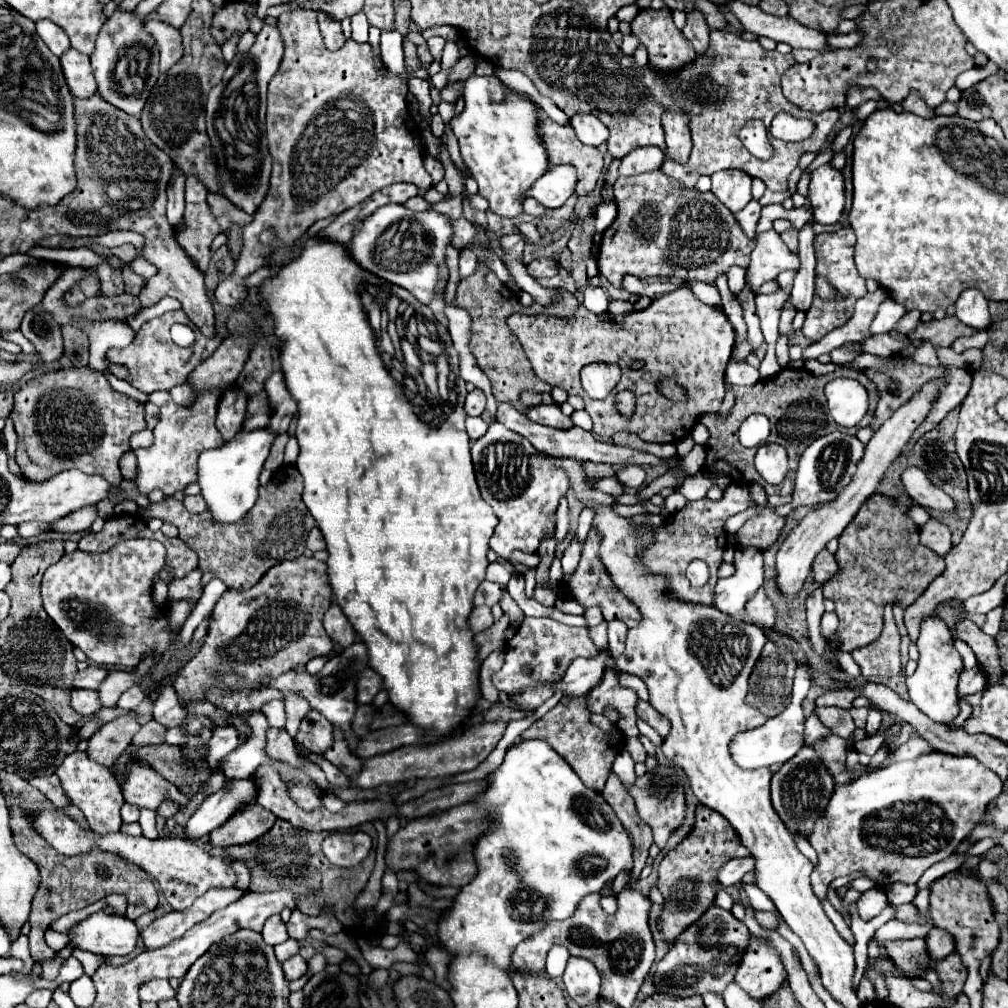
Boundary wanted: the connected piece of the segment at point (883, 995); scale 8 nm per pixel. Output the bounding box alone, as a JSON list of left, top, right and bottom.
[864,955,902,1001]

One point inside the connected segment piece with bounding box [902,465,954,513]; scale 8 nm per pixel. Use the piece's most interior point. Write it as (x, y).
(915, 481)

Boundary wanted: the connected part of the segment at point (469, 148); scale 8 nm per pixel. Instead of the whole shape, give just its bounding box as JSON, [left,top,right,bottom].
[450,75,548,219]

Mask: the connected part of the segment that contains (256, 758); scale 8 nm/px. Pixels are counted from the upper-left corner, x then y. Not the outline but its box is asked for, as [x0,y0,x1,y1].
[224,711,272,779]

